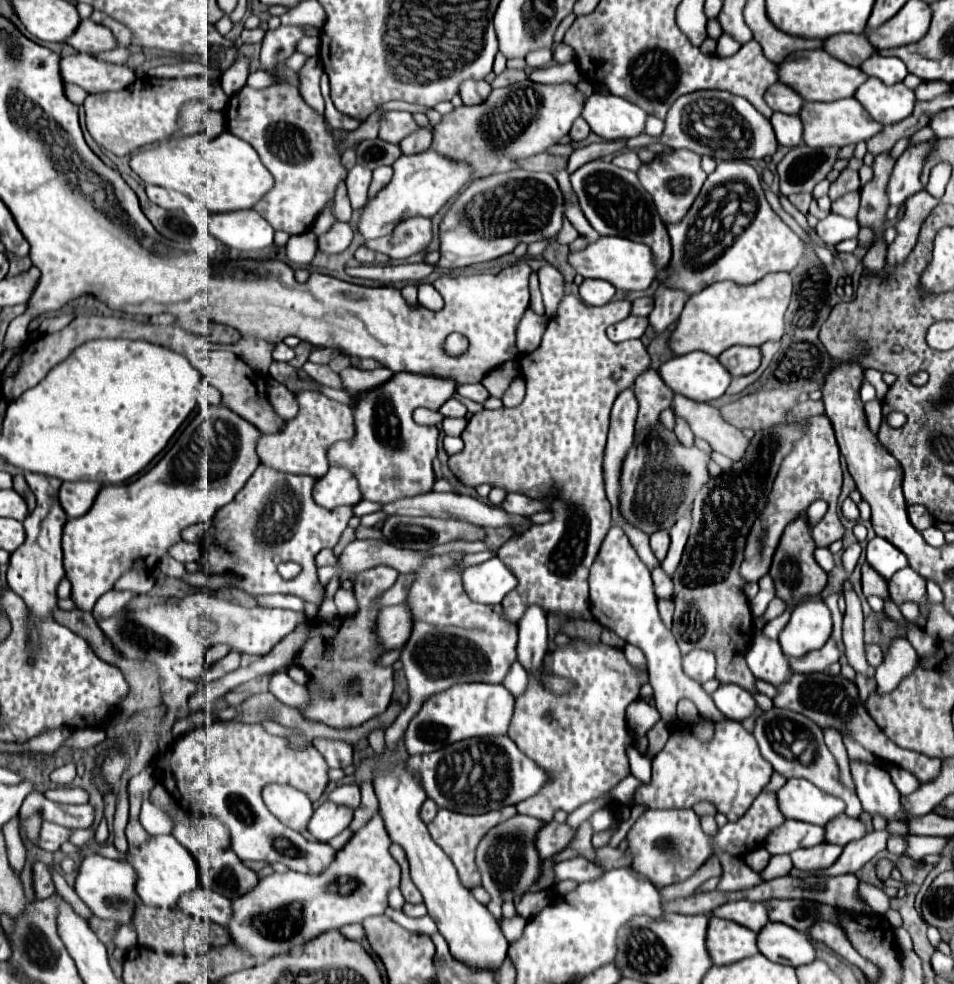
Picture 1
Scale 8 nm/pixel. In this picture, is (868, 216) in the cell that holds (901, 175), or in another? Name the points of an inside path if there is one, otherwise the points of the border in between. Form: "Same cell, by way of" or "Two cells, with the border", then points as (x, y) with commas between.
Two cells, with the border (889, 206), (889, 201), (887, 201), (886, 190), (890, 179), (891, 171), (894, 169), (895, 160)

